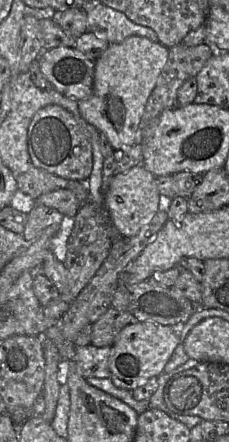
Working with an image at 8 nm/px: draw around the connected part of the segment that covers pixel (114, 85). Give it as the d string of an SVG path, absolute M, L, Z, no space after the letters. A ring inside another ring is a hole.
M131 36L119 44L109 44L105 52L95 59L93 92L89 97L79 100L78 107L86 122L106 134L114 150L132 148L135 144L141 144L140 122L148 98L156 86L168 57L169 48L160 42L153 42L145 37Z

